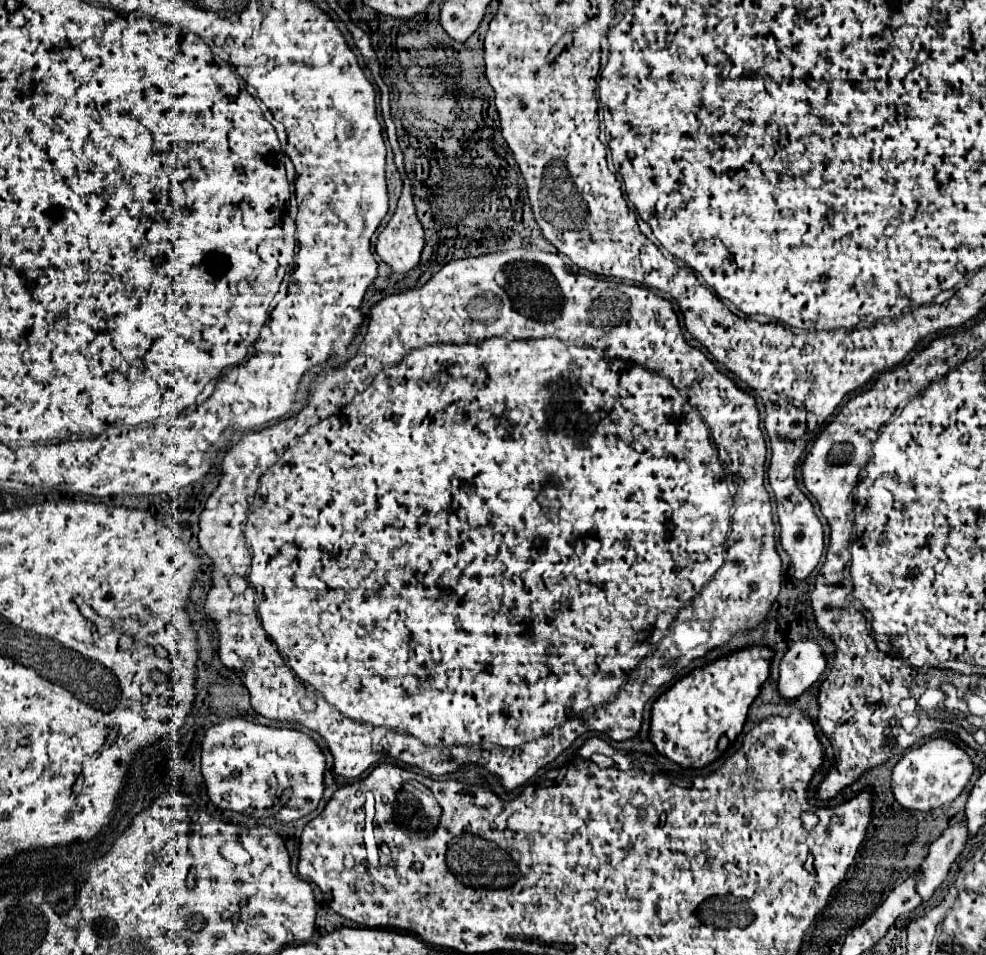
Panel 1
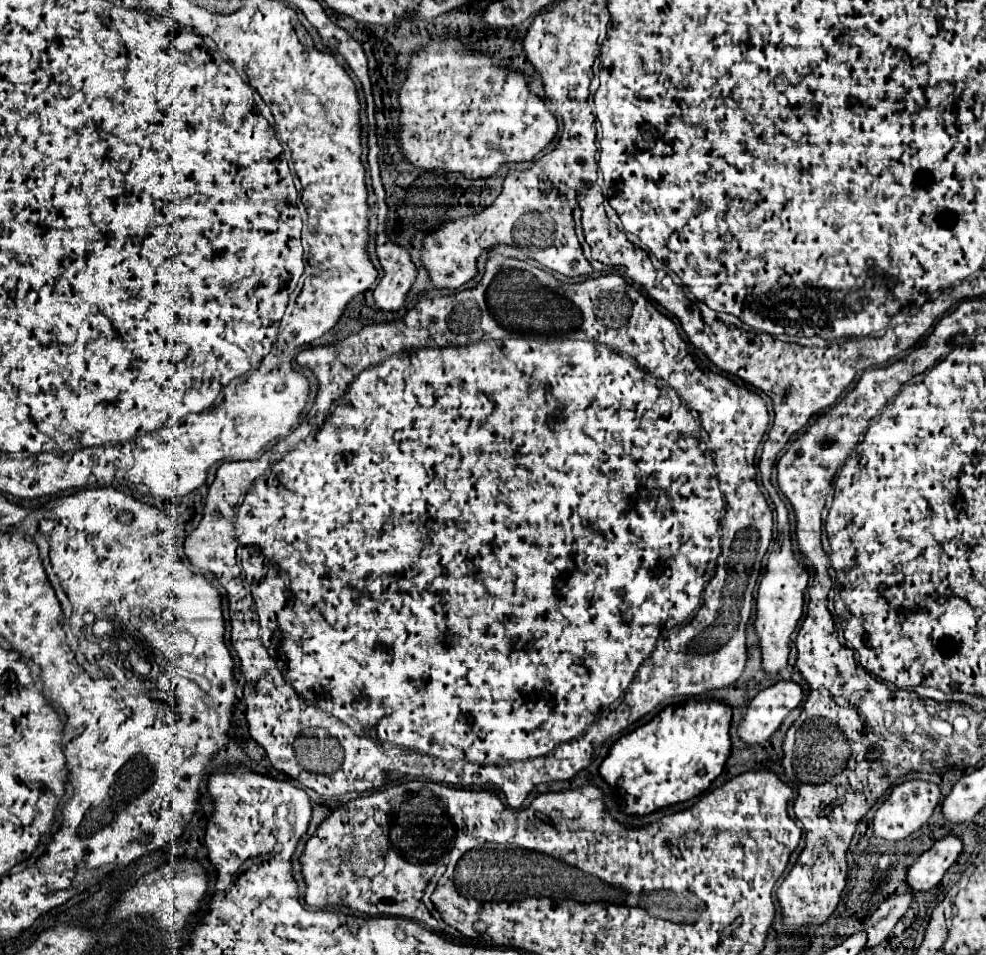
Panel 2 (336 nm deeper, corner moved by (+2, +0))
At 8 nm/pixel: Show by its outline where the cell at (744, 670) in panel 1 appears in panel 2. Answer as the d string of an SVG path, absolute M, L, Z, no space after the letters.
M695 702L663 708L645 726L621 736L601 762L601 778L617 788L625 816L647 816L667 806L687 802L705 792L723 772L731 754L731 706L723 702Z

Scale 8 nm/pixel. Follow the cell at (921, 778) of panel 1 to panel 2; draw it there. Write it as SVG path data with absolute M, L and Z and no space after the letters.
M907 780L899 786L895 786L893 792L887 796L887 800L875 812L875 818L871 822L873 834L877 838L889 840L889 842L905 840L909 834L917 832L929 820L935 806L939 804L939 796L941 796L939 786L931 784L931 782L923 782L923 780Z

